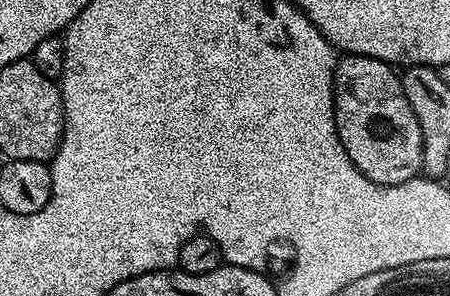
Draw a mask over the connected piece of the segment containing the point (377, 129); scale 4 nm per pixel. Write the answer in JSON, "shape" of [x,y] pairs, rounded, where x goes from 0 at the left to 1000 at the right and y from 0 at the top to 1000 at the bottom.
{"shape":[[[787,179],[760,189],[740,257],[740,372],[767,395],[751,422],[793,436],[793,449],[900,449],[900,463],[764,463],[762,490],[784,490],[784,503],[793,490],[864,490],[864,503],[873,490],[927,490],[927,463],[909,463],[909,449],[936,449],[931,402],[896,321],[884,236],[858,206]]]}

